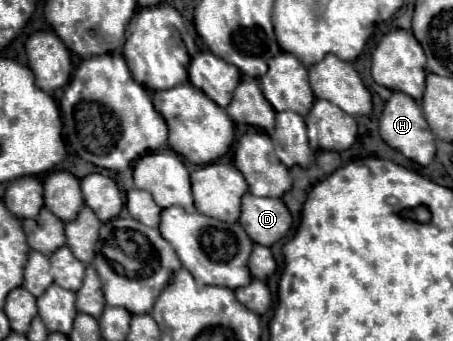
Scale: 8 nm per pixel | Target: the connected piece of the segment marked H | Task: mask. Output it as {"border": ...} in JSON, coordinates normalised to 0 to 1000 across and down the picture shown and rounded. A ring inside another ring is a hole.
{"border":[[[868,267],[863,290],[850,302],[850,320],[837,349],[837,396],[859,431],[868,431],[872,443],[890,449],[898,466],[925,484],[947,484],[960,460],[960,402],[943,372],[929,314],[916,302],[916,290],[885,267]]]}

